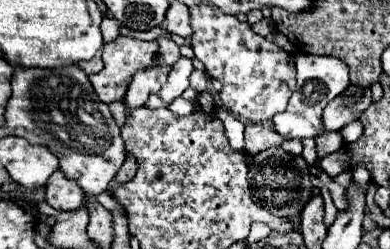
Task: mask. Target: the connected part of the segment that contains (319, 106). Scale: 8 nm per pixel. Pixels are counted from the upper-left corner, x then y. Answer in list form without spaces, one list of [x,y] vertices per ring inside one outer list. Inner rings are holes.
[[[294,53],[294,61],[296,61],[296,71],[298,71],[298,85],[296,85],[294,95],[290,97],[286,111],[274,117],[274,125],[280,135],[286,135],[290,139],[316,137],[324,131],[324,127],[322,127],[324,107],[350,85],[350,81],[348,81],[350,69],[346,69],[346,63],[338,61],[336,57]]]

